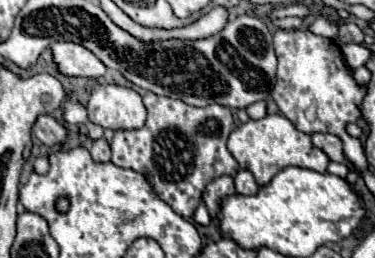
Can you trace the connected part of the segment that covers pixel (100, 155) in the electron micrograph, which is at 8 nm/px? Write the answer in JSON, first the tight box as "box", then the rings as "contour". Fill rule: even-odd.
{"box":[90,138,110,162],"contour":[[[104,138],[96,140],[90,148],[90,154],[96,162],[110,162],[110,144]]]}

